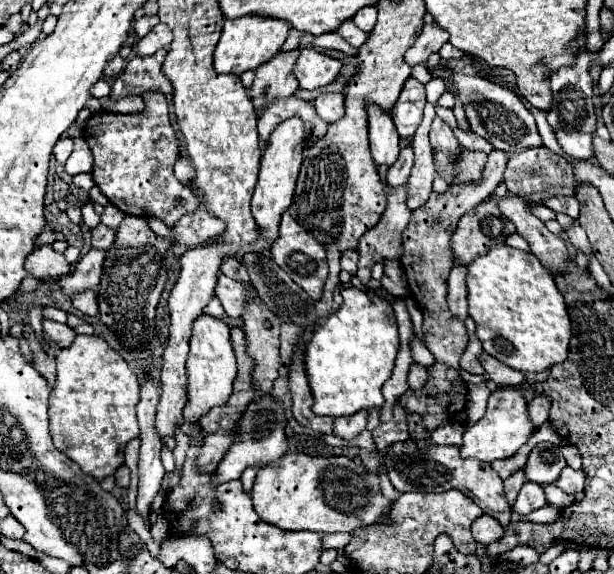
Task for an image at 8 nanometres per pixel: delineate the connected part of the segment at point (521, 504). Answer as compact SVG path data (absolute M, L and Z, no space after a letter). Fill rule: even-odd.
M526 481L518 493L516 503L512 505L512 511L526 517L528 513L532 513L534 509L540 509L542 505L546 505L546 497L544 497L542 487L538 487L538 483Z

